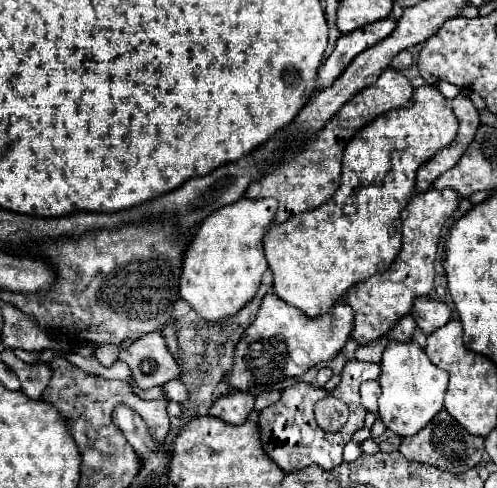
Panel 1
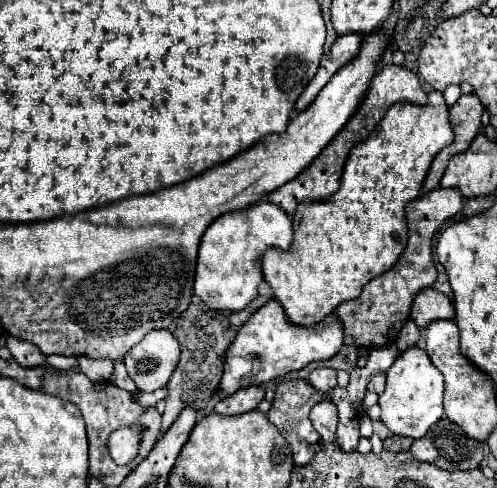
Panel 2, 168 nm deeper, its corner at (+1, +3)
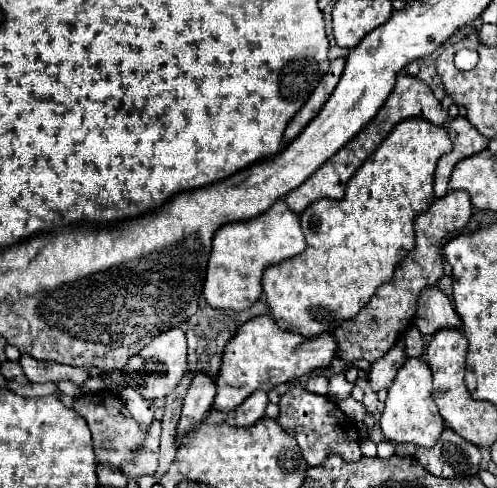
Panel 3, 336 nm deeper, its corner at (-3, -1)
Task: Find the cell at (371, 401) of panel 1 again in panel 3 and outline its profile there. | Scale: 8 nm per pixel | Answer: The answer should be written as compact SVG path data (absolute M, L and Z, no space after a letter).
M401 339L397 345L393 345L387 355L383 355L379 361L375 361L371 365L371 371L369 371L369 385L371 389L377 393L381 389L389 389L393 379L395 379L395 373L397 369L405 363L405 353L401 351Z

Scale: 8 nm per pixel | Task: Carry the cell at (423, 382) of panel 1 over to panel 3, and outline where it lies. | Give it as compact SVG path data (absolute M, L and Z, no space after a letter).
M411 357L401 365L393 385L389 387L385 411L381 415L379 425L383 435L395 443L413 443L421 447L433 447L433 443L445 429L445 421L439 415L439 409L431 395L431 367L427 365L425 359Z

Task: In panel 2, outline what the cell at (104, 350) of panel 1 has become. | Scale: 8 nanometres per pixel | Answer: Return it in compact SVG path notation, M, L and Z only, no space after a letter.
M83 355L76 357L79 361L81 372L85 373L91 381L107 381L111 371L113 371L113 363L111 359L93 359Z

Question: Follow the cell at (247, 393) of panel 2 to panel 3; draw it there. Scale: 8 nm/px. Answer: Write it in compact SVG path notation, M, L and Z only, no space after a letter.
M255 391L245 399L233 413L233 421L239 427L249 427L257 423L261 417L265 417L265 407L267 407L267 393L265 391Z

